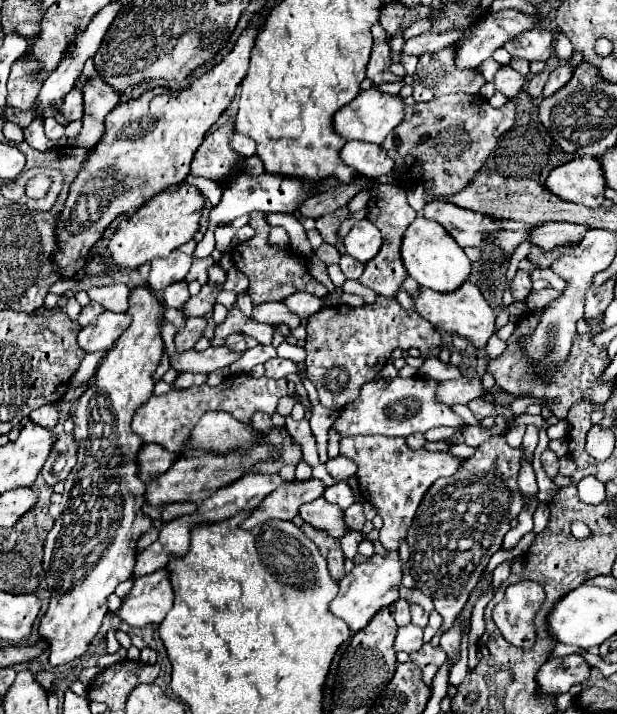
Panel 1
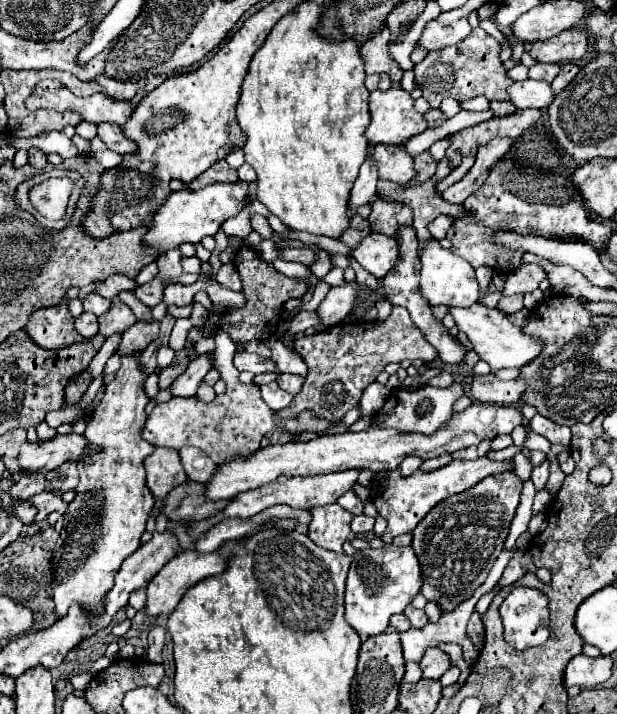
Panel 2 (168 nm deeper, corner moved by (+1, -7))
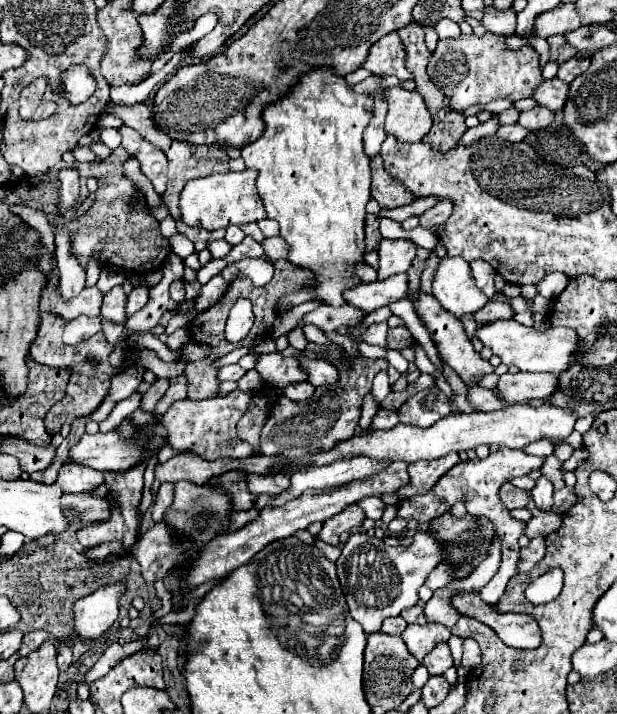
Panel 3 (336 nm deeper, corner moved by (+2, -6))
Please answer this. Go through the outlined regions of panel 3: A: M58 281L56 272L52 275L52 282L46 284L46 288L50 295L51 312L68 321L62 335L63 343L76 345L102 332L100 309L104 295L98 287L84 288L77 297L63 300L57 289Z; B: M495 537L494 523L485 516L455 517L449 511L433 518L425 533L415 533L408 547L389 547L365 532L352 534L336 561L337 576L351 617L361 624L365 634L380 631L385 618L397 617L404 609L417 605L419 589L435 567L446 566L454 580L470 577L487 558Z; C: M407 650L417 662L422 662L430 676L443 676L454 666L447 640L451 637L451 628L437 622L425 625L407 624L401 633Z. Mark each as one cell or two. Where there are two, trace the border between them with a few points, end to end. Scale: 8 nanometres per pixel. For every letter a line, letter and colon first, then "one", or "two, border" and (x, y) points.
A: two, border (99, 317), (80, 315), (68, 322)
B: two, border (426, 531), (441, 546), (443, 554), (439, 561), (440, 563)
C: two, border (446, 642), (439, 642), (422, 659), (422, 662)

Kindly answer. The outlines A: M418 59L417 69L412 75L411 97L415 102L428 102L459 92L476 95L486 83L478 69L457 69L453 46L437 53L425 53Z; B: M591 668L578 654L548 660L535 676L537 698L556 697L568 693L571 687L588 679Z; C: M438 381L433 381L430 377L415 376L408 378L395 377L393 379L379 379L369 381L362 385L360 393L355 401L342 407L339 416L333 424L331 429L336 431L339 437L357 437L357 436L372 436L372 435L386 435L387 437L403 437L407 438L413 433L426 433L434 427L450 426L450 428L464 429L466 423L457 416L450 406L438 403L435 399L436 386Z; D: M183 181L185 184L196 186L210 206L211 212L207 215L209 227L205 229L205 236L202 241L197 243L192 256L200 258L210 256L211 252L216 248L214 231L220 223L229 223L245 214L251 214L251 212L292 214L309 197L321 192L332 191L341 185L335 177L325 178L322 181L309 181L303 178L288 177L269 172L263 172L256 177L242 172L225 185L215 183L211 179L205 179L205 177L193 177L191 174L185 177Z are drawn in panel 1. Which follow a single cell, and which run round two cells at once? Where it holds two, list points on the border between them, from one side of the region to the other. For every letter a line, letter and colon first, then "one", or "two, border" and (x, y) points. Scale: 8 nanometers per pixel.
A: one
B: one
C: one
D: two, border (224, 185), (220, 199), (210, 207)

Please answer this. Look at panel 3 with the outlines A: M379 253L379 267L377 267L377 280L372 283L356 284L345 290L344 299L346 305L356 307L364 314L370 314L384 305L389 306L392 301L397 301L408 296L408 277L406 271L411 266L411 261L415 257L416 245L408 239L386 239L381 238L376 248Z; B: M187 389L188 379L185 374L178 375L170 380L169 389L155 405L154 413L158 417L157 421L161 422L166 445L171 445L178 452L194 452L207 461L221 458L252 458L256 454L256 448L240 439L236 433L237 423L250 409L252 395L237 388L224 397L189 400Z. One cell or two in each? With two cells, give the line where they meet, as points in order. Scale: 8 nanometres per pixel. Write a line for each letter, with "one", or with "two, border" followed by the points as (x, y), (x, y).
A: two, border (405, 272), (391, 276), (377, 280)
B: two, border (186, 398), (175, 400), (158, 417)

